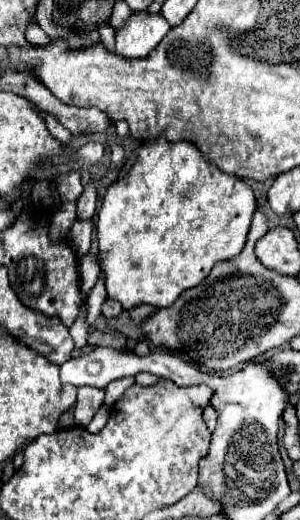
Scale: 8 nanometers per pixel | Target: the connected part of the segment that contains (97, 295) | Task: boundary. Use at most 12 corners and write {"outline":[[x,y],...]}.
{"outline":[[103,274],[87,296],[85,322],[93,326],[107,298]]}

